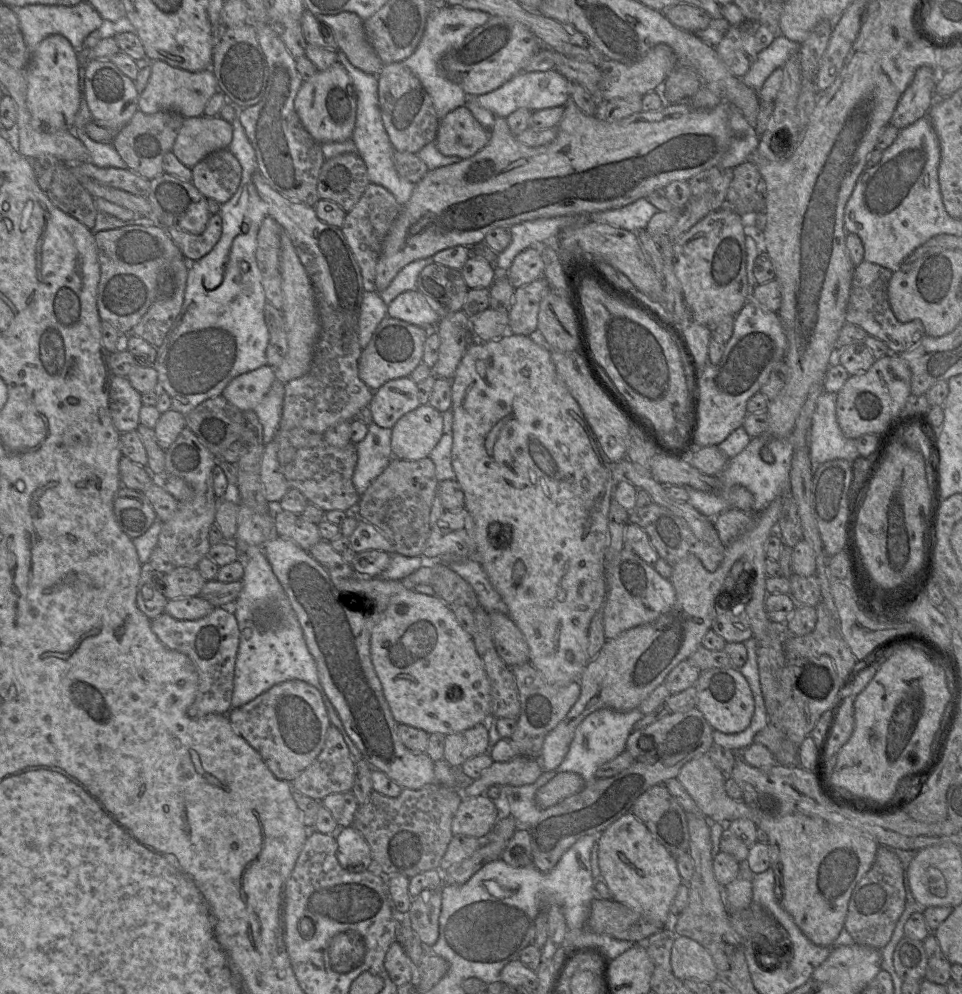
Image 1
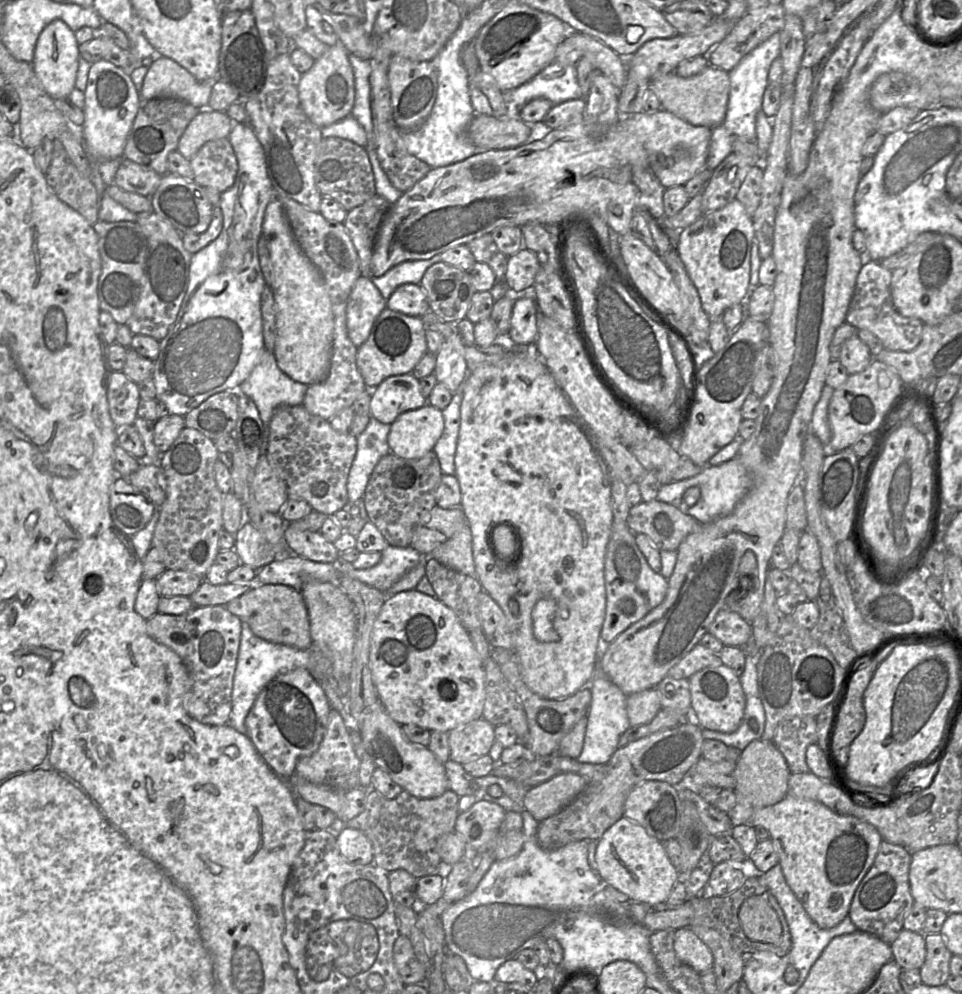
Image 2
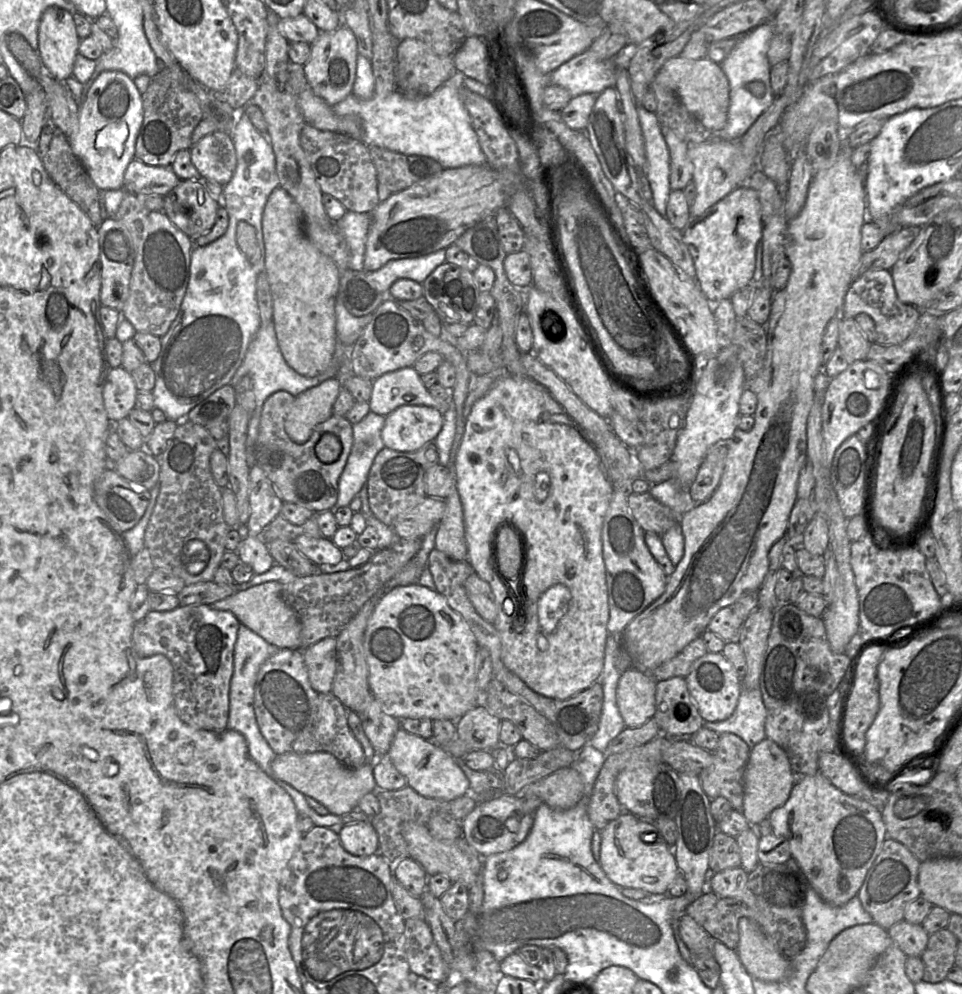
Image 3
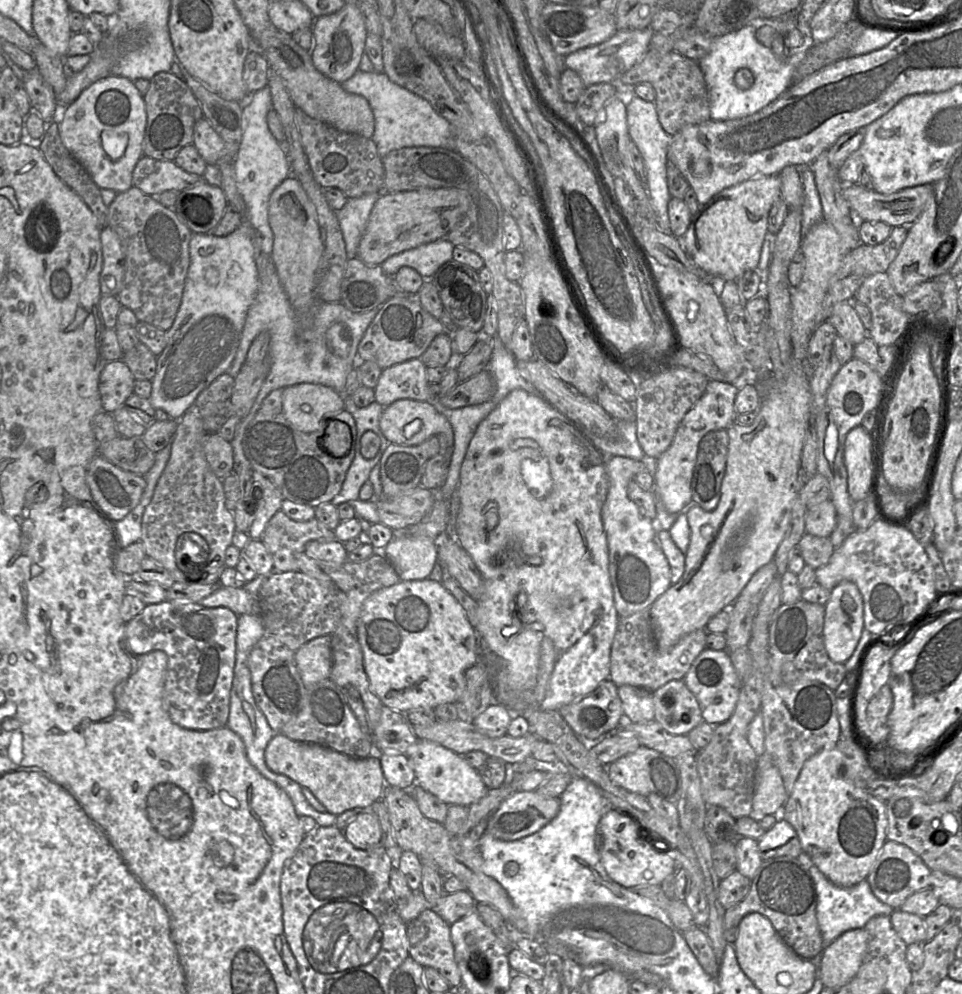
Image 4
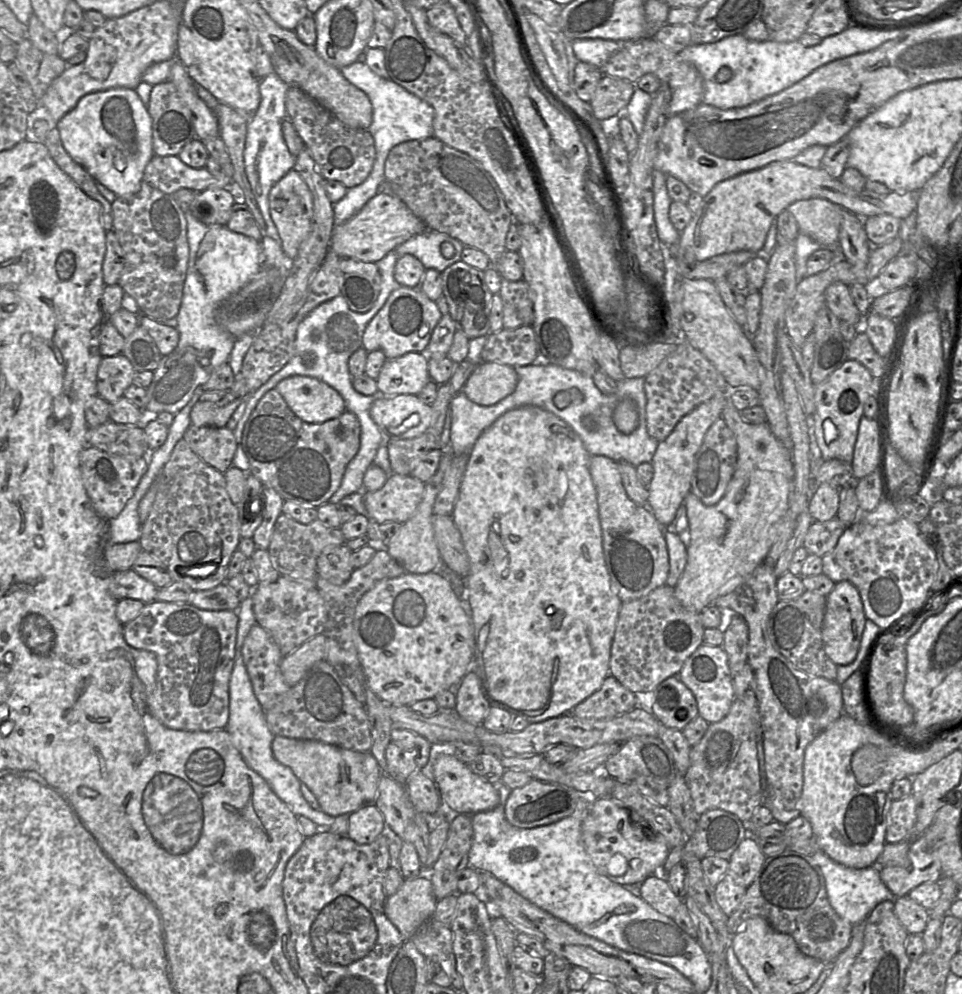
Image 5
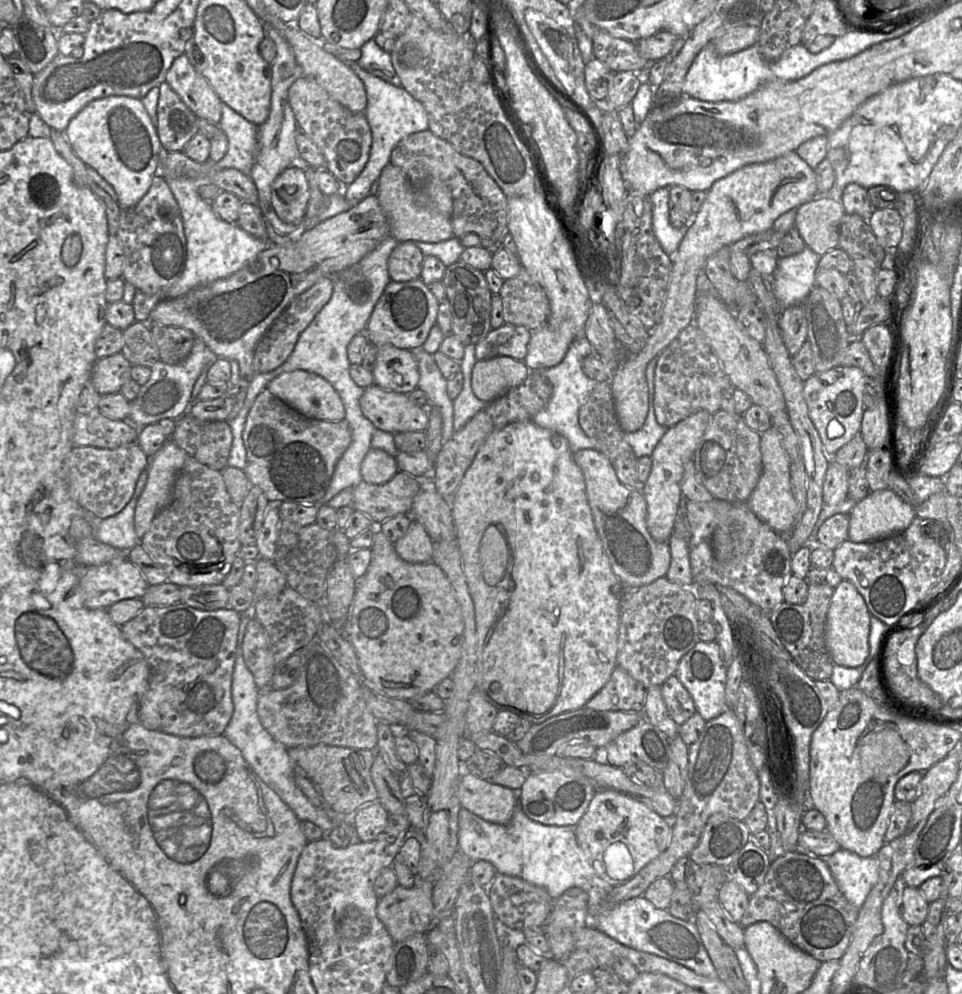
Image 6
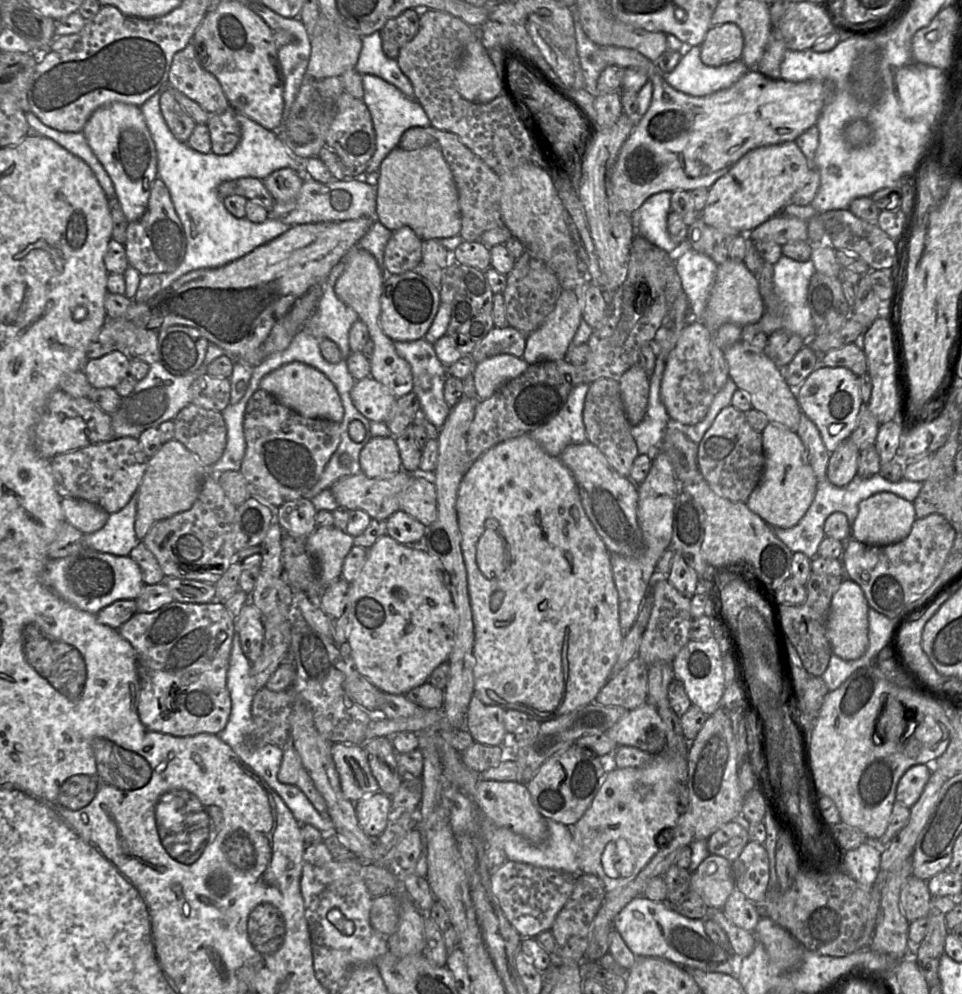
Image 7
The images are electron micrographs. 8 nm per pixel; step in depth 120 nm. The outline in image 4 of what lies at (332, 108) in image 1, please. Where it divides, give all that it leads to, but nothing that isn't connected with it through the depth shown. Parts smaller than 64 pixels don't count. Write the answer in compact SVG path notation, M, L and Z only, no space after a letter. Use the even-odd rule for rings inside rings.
M348 1L337 12L315 18L312 32L311 57L314 67L324 76L340 84L351 78L359 68L367 37L366 24L357 4Z

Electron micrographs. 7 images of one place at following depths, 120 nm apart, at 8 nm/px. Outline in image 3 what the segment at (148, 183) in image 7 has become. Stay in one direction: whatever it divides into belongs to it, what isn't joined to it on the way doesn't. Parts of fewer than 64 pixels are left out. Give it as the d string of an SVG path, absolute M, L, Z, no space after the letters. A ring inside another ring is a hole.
M104 71L79 103L77 132L69 137L73 153L101 191L123 189L124 174L135 157L135 144L143 122L142 95L133 79L123 72Z

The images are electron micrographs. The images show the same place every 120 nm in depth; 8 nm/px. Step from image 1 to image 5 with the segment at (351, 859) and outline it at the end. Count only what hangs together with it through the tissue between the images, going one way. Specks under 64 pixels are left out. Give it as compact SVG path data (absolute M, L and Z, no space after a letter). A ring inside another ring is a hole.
M368 804L349 814L348 837L357 844L372 843L387 829L384 817L377 806Z

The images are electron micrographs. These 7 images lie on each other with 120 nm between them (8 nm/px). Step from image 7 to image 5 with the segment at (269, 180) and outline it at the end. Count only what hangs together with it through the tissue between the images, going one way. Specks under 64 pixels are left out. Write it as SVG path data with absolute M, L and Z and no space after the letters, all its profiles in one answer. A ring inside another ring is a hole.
M291 169L269 191L269 211L271 218L277 228L284 254L293 260L297 254L302 241L311 228L313 216L312 195L301 176Z

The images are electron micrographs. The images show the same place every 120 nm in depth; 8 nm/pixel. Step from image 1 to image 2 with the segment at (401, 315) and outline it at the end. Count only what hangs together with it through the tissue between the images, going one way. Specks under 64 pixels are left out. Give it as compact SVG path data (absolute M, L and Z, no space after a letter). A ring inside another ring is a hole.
M406 283L398 286L387 301L391 310L408 316L421 317L429 309L428 298L420 284Z

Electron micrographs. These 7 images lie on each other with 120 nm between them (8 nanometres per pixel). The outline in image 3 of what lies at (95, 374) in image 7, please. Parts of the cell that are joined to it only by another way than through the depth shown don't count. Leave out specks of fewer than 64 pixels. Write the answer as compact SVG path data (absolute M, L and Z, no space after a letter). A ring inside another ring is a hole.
M121 366L110 368L103 388L103 402L112 423L128 416L135 407L137 392L131 373Z

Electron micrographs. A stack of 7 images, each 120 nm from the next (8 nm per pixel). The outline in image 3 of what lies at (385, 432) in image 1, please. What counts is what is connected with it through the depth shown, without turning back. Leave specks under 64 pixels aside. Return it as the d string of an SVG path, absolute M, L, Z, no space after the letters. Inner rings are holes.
M370 411L353 425L352 451L339 478L335 508L348 506L367 482L375 456L386 447L382 439L385 419Z

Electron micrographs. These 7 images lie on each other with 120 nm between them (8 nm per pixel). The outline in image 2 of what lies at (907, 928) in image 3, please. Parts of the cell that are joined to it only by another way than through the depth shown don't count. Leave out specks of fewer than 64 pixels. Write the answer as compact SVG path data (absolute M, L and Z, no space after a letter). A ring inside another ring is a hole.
M902 929L890 945L892 960L902 970L920 969L926 958L926 945L922 932L912 932Z

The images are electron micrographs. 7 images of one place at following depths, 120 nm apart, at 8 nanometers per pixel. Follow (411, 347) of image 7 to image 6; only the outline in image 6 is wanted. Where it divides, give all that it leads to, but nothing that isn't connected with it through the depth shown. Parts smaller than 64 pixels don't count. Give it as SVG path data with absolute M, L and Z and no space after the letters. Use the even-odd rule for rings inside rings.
M422 348L405 350L413 352L419 372L417 388L426 395L426 408L435 408L440 412L442 443L447 442L454 433L453 400L449 398L447 393L447 379L441 374L431 354L425 352Z

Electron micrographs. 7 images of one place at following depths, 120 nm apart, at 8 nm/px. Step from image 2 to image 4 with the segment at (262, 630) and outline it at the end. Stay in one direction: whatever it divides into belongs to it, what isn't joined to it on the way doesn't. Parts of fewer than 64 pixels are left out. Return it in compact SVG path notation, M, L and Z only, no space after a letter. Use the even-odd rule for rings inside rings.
M220 586L214 593L199 602L209 608L227 607L237 616L260 614L258 595L250 594L244 588Z

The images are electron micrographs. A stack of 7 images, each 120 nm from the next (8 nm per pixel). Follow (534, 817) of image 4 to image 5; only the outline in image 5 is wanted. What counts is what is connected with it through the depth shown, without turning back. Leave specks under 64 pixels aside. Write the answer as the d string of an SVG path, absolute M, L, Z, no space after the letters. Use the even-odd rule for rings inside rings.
M532 779L521 788L511 790L505 804L506 820L517 828L534 828L555 823L570 816L583 793L564 784Z

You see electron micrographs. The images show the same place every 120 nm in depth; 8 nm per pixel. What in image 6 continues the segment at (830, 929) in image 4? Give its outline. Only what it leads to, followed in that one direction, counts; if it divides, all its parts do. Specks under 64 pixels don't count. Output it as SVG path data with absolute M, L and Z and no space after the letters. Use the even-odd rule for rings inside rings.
M840 849L823 859L845 898L860 909L878 881L877 854L861 857L852 851Z

